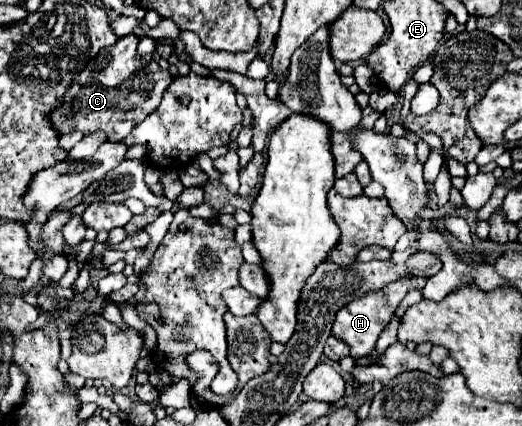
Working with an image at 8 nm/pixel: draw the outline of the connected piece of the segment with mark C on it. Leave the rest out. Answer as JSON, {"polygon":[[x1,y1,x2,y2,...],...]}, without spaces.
{"polygon":[[129,33,117,39,107,61,93,59,85,67,85,71,77,75,65,95,65,103,55,109,51,117,59,133,77,129,89,135,103,129,109,135,109,141,121,141,131,133,135,123,141,123,147,113,159,107,163,91,169,87,173,77,169,75,169,71,161,69,157,61,143,61,137,55,139,41,141,37,137,33]]}

